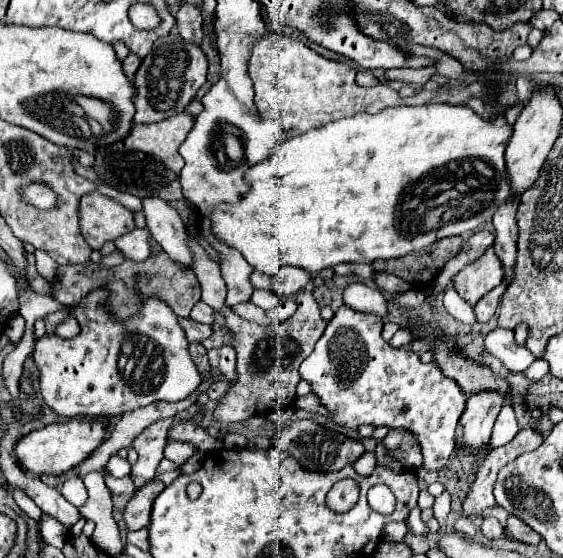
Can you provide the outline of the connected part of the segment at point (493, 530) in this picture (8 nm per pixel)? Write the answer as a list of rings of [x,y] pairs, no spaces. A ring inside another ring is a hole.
[[[484,518],[482,520],[482,534],[488,540],[498,540],[498,538],[504,538],[504,528],[500,526],[500,522],[496,518]]]

